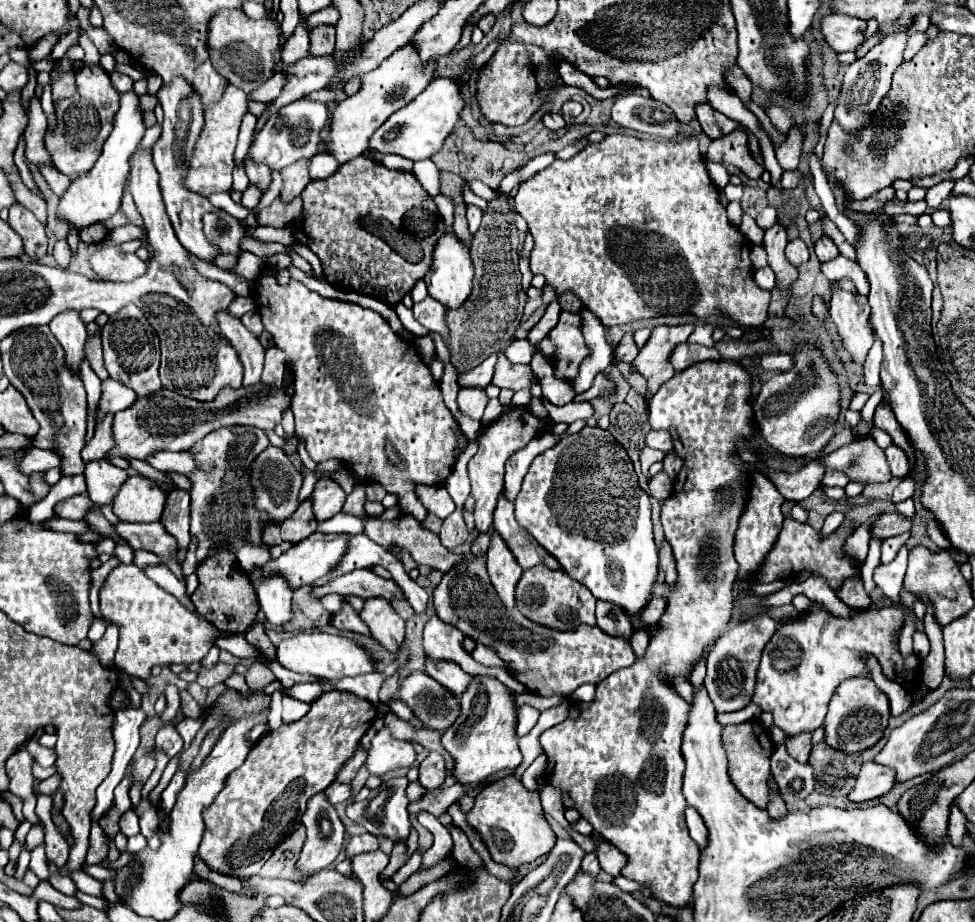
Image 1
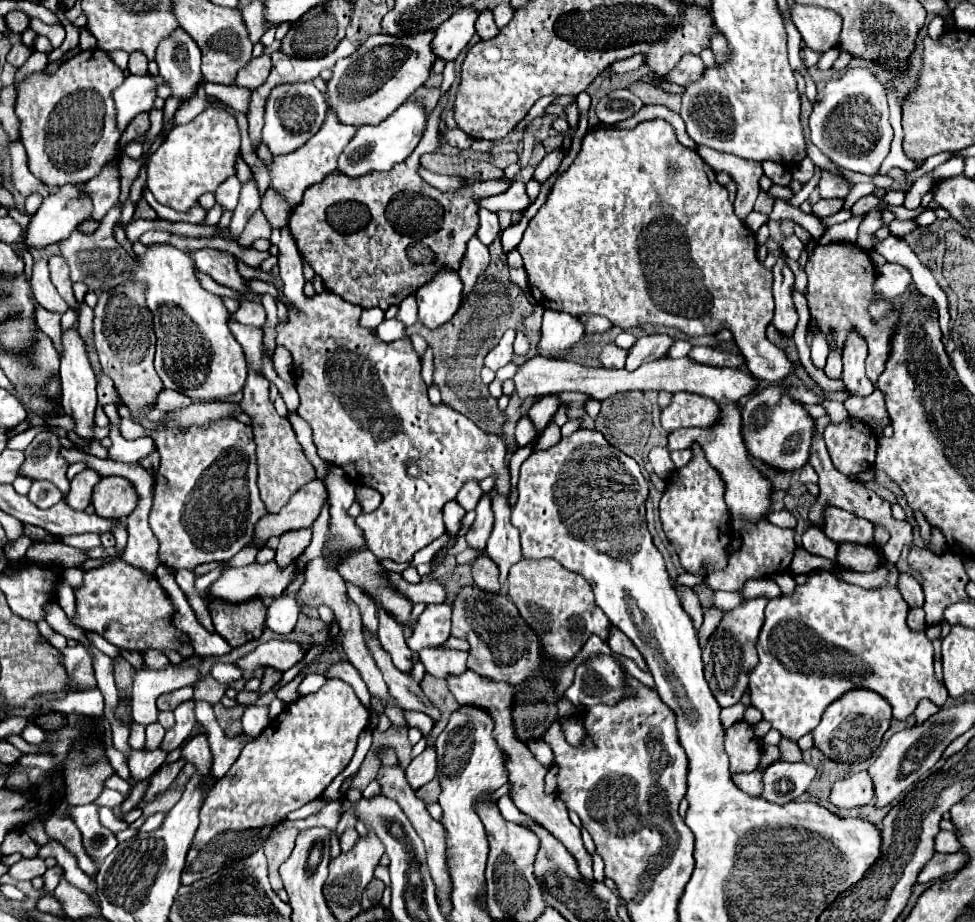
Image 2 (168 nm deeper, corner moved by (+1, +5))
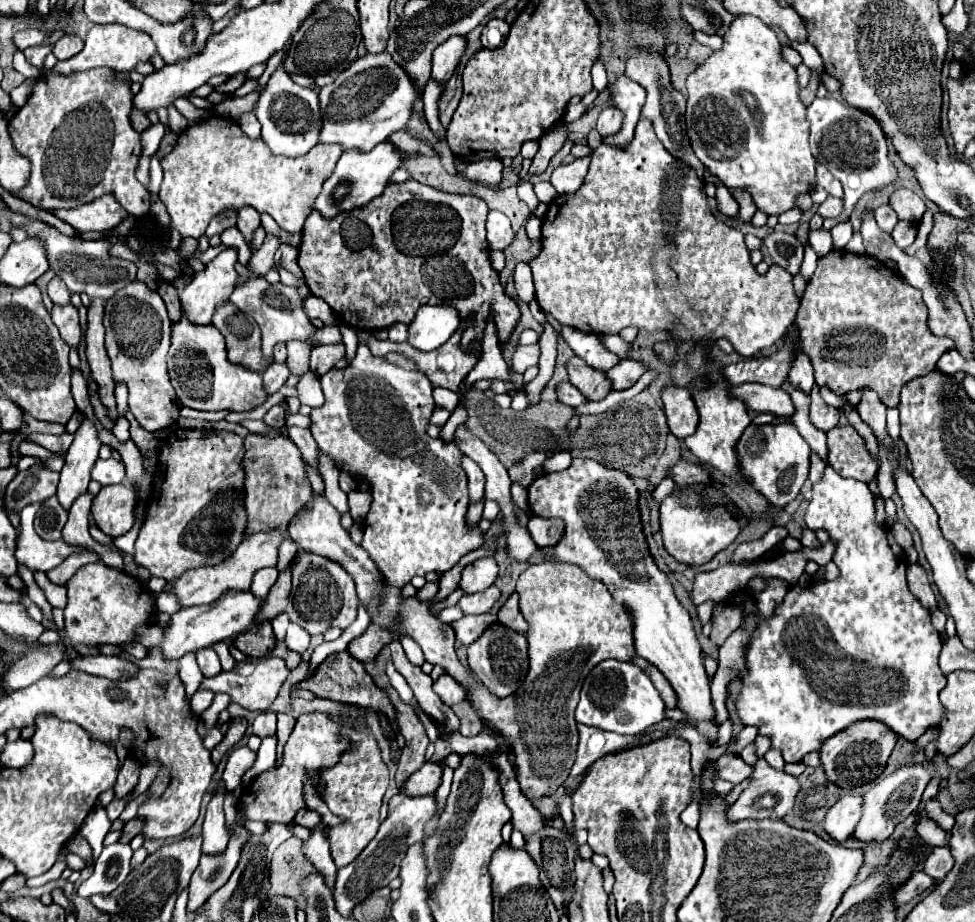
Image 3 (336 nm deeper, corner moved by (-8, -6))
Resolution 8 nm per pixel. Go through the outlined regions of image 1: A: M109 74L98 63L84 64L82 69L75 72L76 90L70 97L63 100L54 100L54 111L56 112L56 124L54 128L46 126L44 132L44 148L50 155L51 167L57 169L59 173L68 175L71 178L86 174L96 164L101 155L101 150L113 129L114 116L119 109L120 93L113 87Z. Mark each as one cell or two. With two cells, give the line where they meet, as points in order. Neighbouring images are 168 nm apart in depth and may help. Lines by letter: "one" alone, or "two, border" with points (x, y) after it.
A: one

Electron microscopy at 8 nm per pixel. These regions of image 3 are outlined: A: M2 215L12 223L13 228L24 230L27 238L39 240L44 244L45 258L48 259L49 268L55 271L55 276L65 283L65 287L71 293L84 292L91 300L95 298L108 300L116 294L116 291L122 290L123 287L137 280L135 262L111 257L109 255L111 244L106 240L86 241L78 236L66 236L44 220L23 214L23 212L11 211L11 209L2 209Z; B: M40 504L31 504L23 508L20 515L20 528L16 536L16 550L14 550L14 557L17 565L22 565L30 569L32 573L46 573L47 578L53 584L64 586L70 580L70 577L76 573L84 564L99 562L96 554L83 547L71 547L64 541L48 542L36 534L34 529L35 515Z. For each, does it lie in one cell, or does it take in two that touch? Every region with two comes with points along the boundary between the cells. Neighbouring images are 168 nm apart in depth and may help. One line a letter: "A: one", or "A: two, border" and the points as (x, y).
A: one
B: two, border (86, 549), (73, 551), (47, 574)

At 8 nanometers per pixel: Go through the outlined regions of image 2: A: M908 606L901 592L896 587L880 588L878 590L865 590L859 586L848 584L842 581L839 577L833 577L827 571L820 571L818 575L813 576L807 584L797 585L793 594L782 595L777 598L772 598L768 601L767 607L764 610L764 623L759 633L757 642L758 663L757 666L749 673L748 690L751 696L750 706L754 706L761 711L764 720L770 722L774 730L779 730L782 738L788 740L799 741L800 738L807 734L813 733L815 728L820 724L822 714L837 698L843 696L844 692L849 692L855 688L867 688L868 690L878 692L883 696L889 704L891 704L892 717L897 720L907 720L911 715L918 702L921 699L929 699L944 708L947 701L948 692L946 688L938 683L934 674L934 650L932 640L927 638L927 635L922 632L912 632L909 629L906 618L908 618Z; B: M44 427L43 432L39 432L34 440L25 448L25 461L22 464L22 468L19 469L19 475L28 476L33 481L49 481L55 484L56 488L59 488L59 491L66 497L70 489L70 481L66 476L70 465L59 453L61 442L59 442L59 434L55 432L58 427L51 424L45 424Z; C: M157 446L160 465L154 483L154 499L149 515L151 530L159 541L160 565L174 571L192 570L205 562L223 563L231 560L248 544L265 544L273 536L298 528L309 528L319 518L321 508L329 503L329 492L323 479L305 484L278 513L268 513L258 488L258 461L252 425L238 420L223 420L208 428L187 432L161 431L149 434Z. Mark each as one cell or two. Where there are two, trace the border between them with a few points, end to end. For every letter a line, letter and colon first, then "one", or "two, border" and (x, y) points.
A: one
B: one
C: two, border (267, 512), (254, 528), (253, 542)

